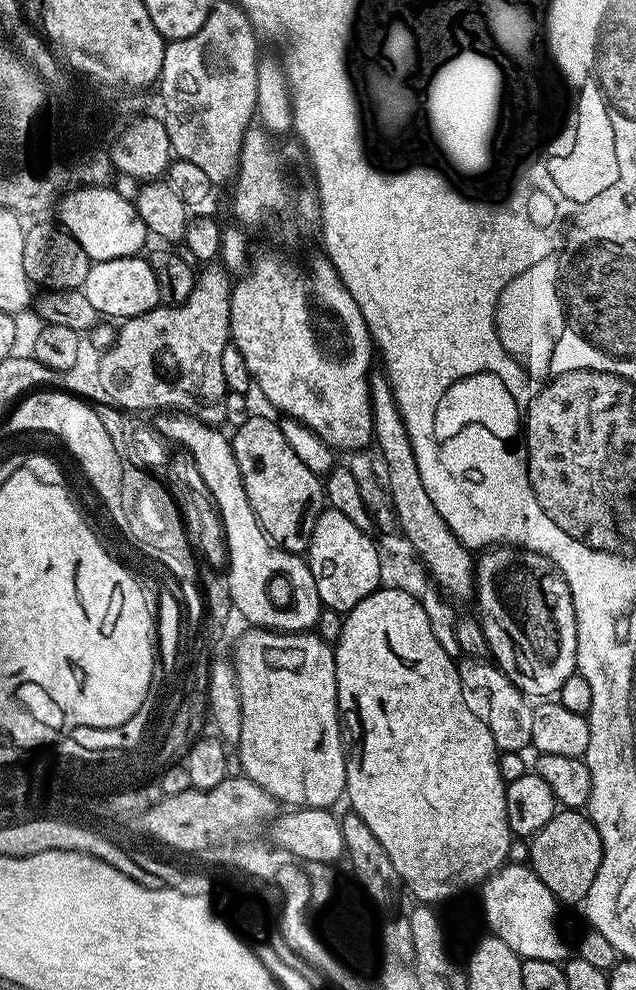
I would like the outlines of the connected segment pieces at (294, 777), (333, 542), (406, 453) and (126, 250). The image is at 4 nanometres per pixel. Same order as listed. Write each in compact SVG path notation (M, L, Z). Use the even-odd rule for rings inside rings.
M255 626L247 629L249 632L236 644L234 665L237 674L237 686L241 696L241 736L238 753L241 760L243 775L252 779L262 790L266 790L277 802L284 806L296 808L327 808L333 807L336 799L343 797L348 782L348 760L344 756L344 740L340 737L342 729L342 713L336 701L336 653L333 645L323 640L315 631L278 632L270 628Z
M328 506L320 513L314 526L312 541L306 553L310 574L314 574L314 586L318 586L318 598L325 608L346 614L362 598L381 587L379 564L382 561L377 541L367 531L359 528L338 509Z
M373 375L370 387L372 389L374 444L375 447L380 447L379 459L384 459L384 464L388 467L386 487L392 494L393 506L395 506L399 518L399 527L413 543L420 562L428 569L437 589L442 590L445 597L453 596L456 600L471 601L476 586L473 553L464 547L464 543L456 536L455 531L440 516L438 506L434 506L430 494L426 494L426 486L422 486L422 474L418 474L414 446L410 444L410 434L406 430L406 422L398 410L398 402L387 375Z
M112 186L74 188L65 192L58 201L60 208L59 227L70 233L82 250L86 250L89 261L113 260L123 256L143 253L144 243L150 240L149 230L139 217L135 203L128 200Z

